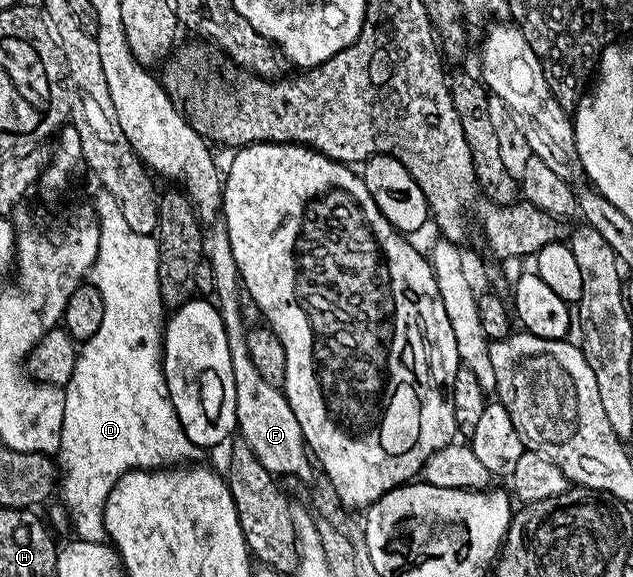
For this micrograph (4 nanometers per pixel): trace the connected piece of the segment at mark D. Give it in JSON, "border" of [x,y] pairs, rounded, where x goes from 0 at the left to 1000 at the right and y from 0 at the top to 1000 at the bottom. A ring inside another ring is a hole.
{"border":[[[158,333],[153,334],[148,362],[152,380],[158,390],[158,407],[155,409],[155,440],[142,470],[142,487],[155,506],[161,506],[161,563],[156,565],[155,575],[142,582],[125,601],[117,631],[117,652],[109,659],[107,667],[100,671],[101,712],[98,714],[98,749],[95,750],[95,776],[92,782],[92,808],[98,820],[92,828],[92,863],[101,868],[101,877],[107,882],[107,898],[114,903],[114,912],[120,917],[118,931],[130,938],[156,939],[166,931],[164,924],[164,875],[180,846],[180,839],[194,821],[204,815],[250,815],[254,811],[278,811],[299,797],[310,797],[314,787],[319,787],[318,775],[310,773],[294,756],[281,721],[275,714],[275,700],[265,692],[265,674],[259,657],[259,631],[256,626],[256,570],[262,558],[256,546],[262,532],[253,522],[253,501],[250,499],[250,437],[253,421],[239,406],[220,406],[205,397],[205,388],[193,376],[193,360],[186,360],[186,347],[180,340]]]}

